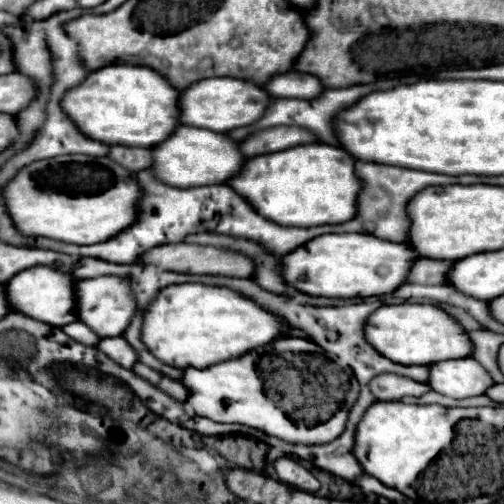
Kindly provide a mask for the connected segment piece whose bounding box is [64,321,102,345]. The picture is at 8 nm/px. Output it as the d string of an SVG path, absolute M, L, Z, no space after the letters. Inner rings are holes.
M74 321L74 323L66 325L64 331L66 331L70 337L74 337L76 341L84 343L84 345L98 345L98 341L102 341L102 339L100 339L90 327L86 327L86 323L82 323L82 321Z

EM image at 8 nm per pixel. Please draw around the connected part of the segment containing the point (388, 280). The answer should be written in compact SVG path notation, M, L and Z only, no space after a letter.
M342 233L316 237L294 253L284 255L282 271L290 285L308 295L370 297L392 293L404 285L416 259L414 249L406 243L382 241L380 237L368 237L368 233Z

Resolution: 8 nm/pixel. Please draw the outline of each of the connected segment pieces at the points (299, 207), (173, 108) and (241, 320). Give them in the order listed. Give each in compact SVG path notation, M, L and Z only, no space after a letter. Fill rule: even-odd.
M310 143L248 159L242 173L230 179L228 185L246 197L262 217L278 225L316 227L324 223L346 223L358 215L358 193L362 189L354 165L356 161L346 157L336 145Z
M108 65L90 73L90 77L62 99L62 109L92 139L108 145L156 147L180 127L178 115L180 91L154 69L142 65Z
M202 283L170 285L160 291L156 301L144 315L142 341L148 349L168 365L176 367L210 367L230 357L268 345L286 337L288 321L276 313L268 313L256 301L228 287L214 287Z

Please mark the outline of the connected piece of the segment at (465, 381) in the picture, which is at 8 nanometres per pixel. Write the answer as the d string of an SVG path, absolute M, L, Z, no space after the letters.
M474 357L450 359L430 365L428 383L434 391L450 395L454 399L484 395L494 385L490 373L486 373L486 369L482 369Z

